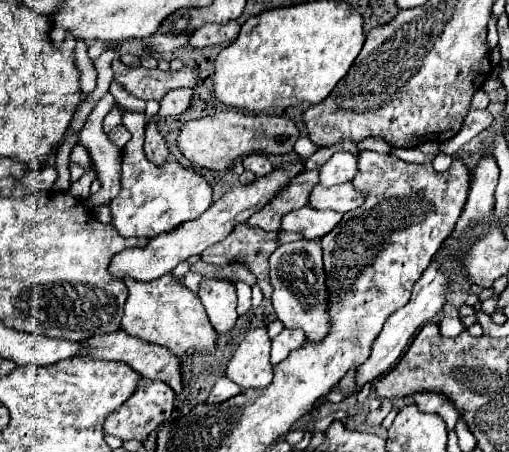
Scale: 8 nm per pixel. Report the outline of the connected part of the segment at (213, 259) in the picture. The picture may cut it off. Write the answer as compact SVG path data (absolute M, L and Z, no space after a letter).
M237 224L225 240L209 246L201 254L201 260L217 268L229 264L247 266L257 276L257 284L263 296L269 298L273 288L269 284L267 256L279 246L275 240L277 232L263 232L261 228L249 228L247 224Z

